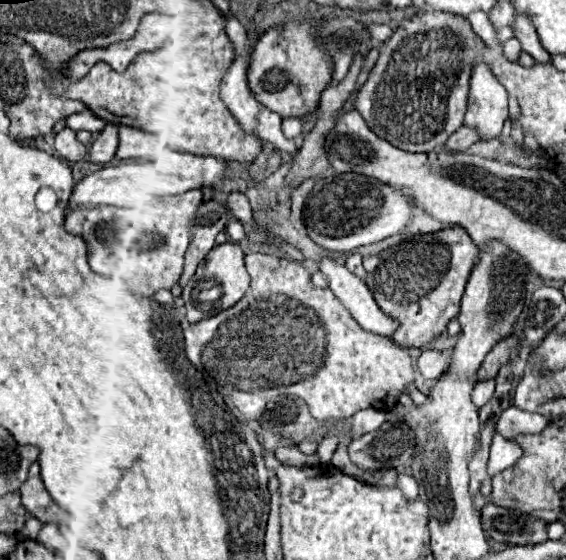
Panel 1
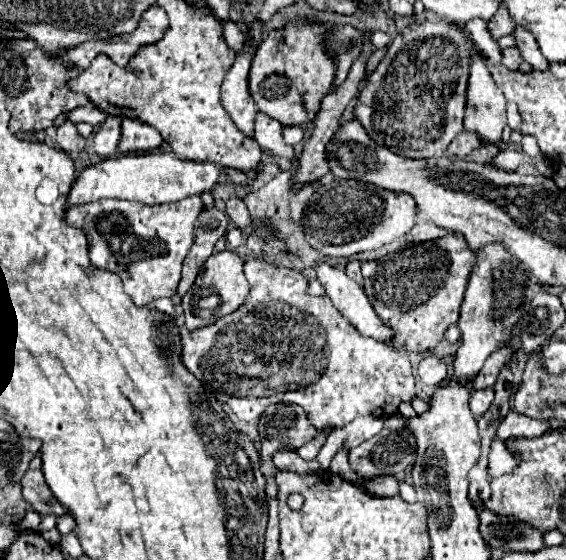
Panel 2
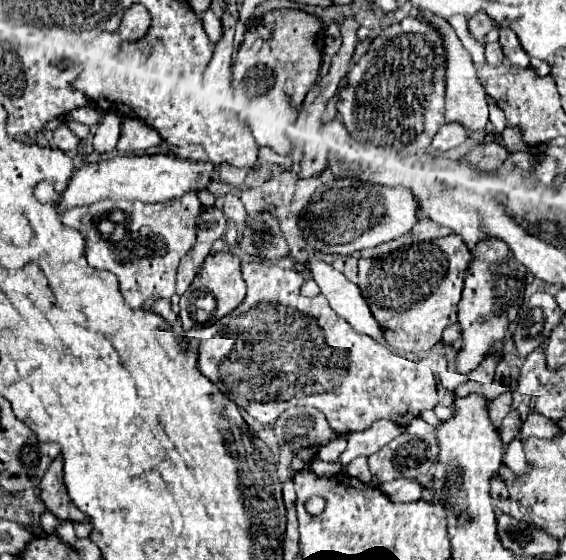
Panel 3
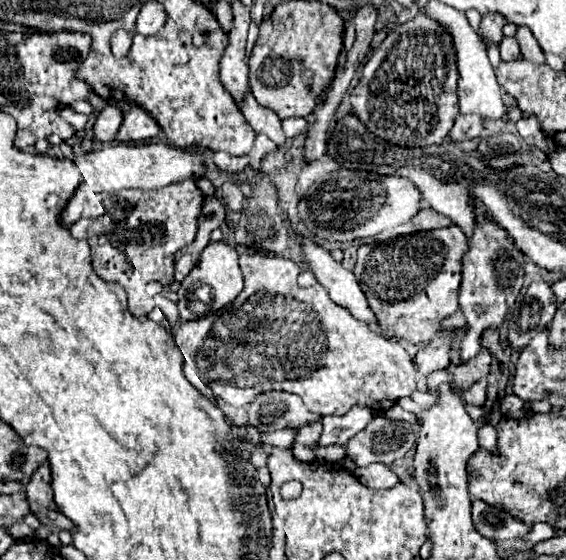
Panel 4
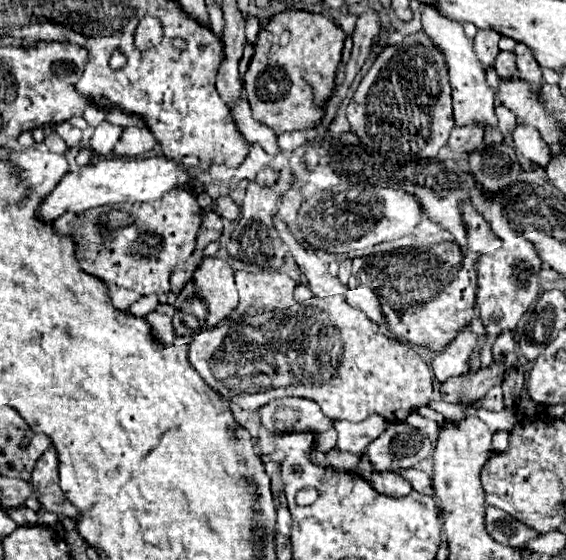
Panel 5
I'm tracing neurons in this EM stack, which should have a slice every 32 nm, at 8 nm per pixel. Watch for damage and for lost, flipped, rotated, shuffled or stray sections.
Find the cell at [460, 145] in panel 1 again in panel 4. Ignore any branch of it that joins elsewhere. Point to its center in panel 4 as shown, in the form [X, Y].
[467, 128]

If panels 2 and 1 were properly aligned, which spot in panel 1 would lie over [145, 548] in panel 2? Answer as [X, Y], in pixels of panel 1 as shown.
[146, 541]

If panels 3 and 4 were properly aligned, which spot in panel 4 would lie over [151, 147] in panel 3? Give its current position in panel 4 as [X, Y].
[149, 137]

